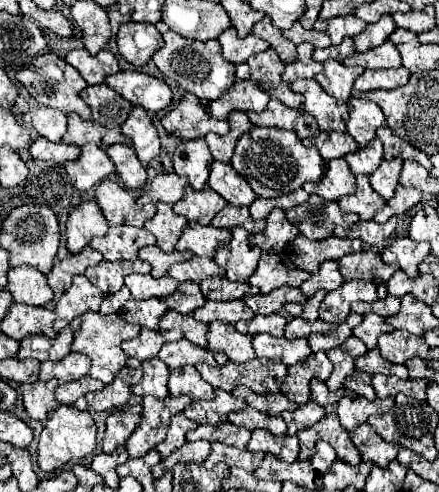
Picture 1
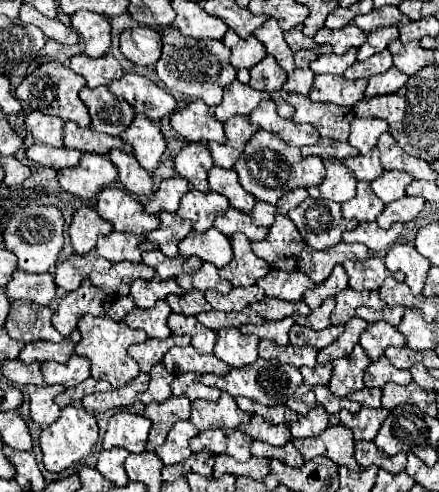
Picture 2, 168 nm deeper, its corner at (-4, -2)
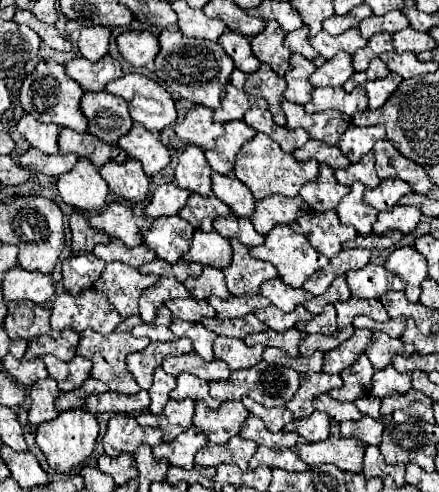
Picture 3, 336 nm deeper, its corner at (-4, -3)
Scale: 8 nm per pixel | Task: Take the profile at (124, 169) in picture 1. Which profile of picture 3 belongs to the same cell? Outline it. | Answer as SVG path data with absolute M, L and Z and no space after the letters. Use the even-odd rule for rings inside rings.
M129 158L123 164L105 164L99 168L99 174L107 186L127 202L143 202L147 198L149 178L145 176L139 160Z

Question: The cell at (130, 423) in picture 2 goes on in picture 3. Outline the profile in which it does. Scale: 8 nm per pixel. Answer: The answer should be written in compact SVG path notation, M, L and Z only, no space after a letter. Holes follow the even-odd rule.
M115 414L109 420L109 428L103 436L103 448L107 456L119 456L123 452L137 452L137 448L141 444L149 444L149 446L157 446L161 444L163 432L159 432L159 428L143 428L137 424L137 420L133 416L127 414Z

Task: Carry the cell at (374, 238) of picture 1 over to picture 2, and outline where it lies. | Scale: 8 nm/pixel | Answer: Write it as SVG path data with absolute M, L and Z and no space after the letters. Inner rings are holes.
M359 223L355 231L345 231L345 243L363 243L371 251L385 251L391 243L397 241L399 233L403 231L403 223L395 223L389 229L381 229L377 223Z

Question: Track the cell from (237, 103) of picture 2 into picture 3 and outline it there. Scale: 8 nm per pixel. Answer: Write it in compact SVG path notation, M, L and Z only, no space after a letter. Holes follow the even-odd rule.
M227 84L227 88L223 90L223 96L221 96L221 108L215 110L213 116L221 124L231 122L231 120L243 120L243 114L253 106L259 106L265 110L267 102L263 98L247 96L243 90L237 90L235 86Z

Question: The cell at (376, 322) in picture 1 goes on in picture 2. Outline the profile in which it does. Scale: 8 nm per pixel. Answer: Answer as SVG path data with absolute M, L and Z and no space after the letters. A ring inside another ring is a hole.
M377 321L377 323L373 323L373 325L369 325L365 329L365 333L361 335L359 343L365 349L365 353L371 357L371 361L377 361L389 345L397 345L397 347L405 345L405 339L387 321Z

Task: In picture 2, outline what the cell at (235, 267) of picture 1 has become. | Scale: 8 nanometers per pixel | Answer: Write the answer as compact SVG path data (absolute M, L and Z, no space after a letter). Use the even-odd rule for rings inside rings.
M235 233L231 237L231 245L233 245L233 261L219 269L219 275L227 281L231 281L233 287L249 287L255 285L255 281L263 275L269 273L269 263L265 259L259 259L253 251L251 251L251 241L243 235L243 233Z

